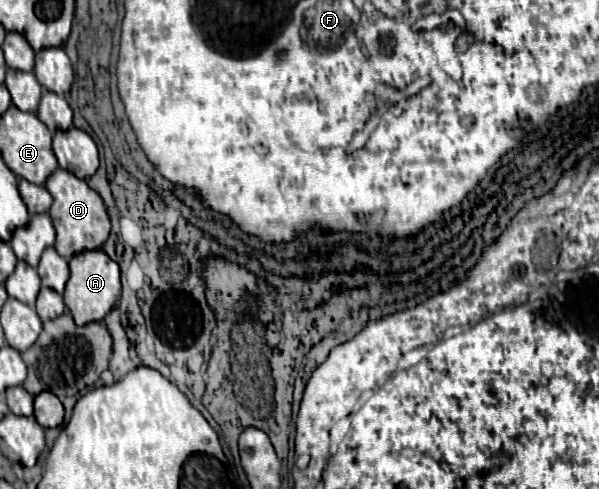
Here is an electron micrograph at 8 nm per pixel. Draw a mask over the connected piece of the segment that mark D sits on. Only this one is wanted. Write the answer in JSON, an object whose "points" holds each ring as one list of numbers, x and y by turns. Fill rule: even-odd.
{"points":[[58,168,48,180,46,188,54,198,50,206,50,218,56,228,56,252,70,260,82,250,100,250,110,236,110,216,104,200,96,190,92,190,84,180,78,180,72,172]]}

